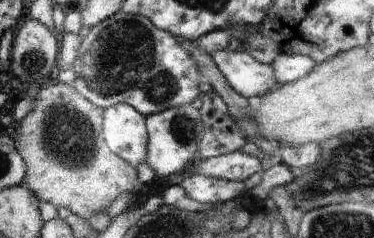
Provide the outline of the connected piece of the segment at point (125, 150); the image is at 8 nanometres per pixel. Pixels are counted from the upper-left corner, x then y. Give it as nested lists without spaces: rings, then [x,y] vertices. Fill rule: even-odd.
[[[125,103],[111,105],[104,109],[104,139],[121,160],[133,168],[145,164],[148,151],[146,117]]]

